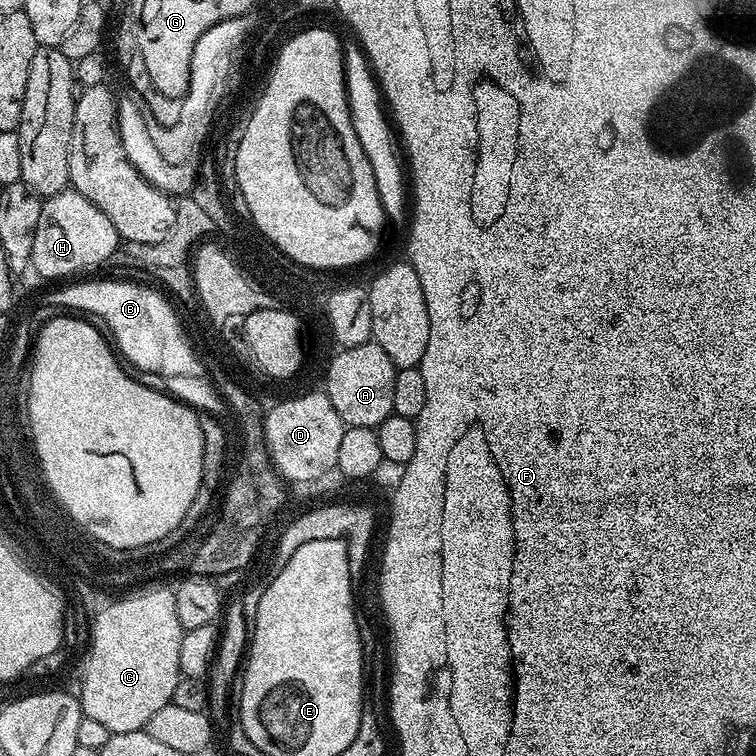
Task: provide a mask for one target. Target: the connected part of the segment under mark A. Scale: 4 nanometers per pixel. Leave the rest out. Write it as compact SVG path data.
M374 342L359 344L348 352L339 352L339 361L329 359L323 391L327 392L338 418L349 428L377 428L387 416L393 415L394 378L398 369L386 358L386 350Z

